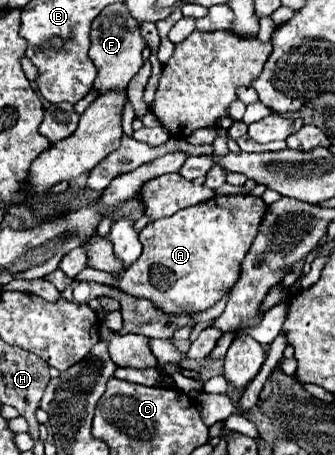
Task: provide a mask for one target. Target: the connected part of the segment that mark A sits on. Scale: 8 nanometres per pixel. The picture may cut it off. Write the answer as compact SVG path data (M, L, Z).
M215 195L213 199L187 207L171 217L155 219L141 231L143 251L125 273L113 277L85 267L75 281L115 285L133 297L153 301L165 313L199 313L215 305L239 279L241 261L257 237L267 205L253 195Z

